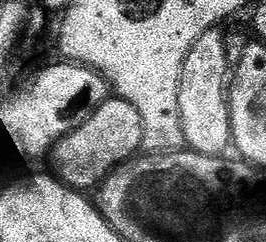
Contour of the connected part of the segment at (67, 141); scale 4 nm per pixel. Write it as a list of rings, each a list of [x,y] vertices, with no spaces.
[[[132,99],[106,100],[99,110],[83,126],[79,126],[71,134],[67,134],[57,143],[51,153],[53,160],[52,171],[62,184],[78,190],[96,189],[101,181],[113,169],[126,160],[132,160],[142,151],[141,139],[143,138],[143,122],[141,109],[133,105]]]

